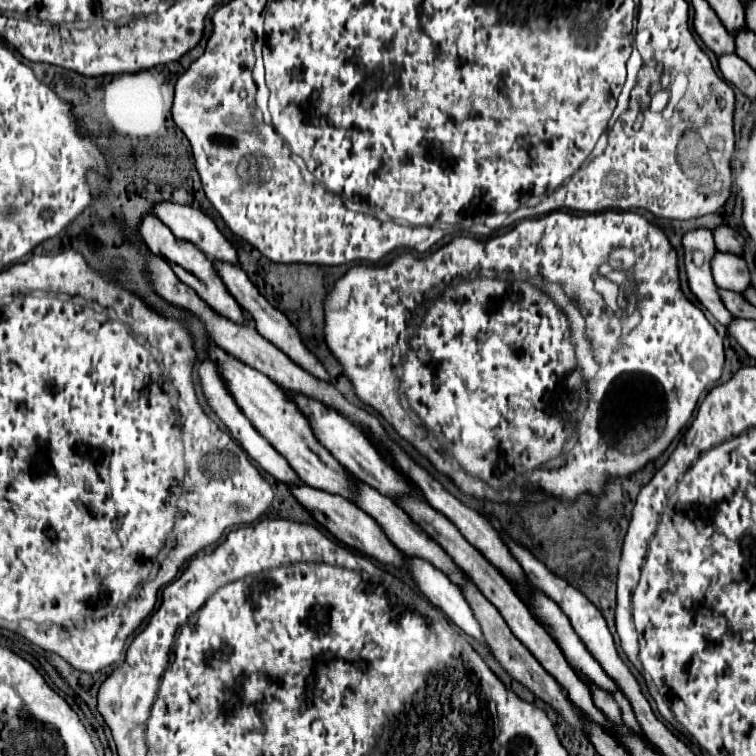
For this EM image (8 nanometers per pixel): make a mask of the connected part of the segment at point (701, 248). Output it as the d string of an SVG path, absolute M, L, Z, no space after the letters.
M698 228L698 230L686 232L682 244L684 244L686 274L688 274L690 290L696 294L700 304L720 324L728 326L734 320L734 316L726 310L726 306L724 306L724 302L722 302L722 298L718 294L718 286L712 280L712 272L710 272L712 252L718 252L712 232L706 230L706 228Z

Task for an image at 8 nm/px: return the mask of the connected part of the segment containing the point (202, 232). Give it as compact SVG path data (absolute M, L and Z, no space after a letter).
M158 202L152 206L152 210L154 216L160 218L176 234L176 238L196 244L208 258L238 262L232 244L222 236L222 232L204 212L174 202Z

